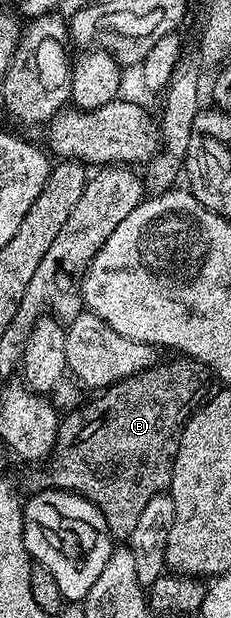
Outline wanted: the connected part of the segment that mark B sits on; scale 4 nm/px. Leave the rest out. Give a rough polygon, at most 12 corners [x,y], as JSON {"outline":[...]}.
{"outline":[[163,358],[67,410],[57,486],[115,540],[169,488],[182,430],[212,391]]}

